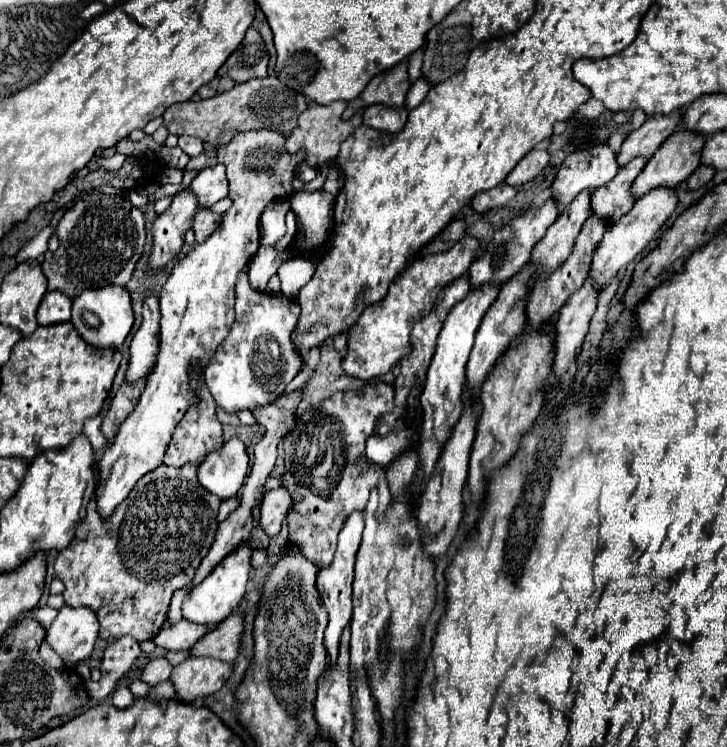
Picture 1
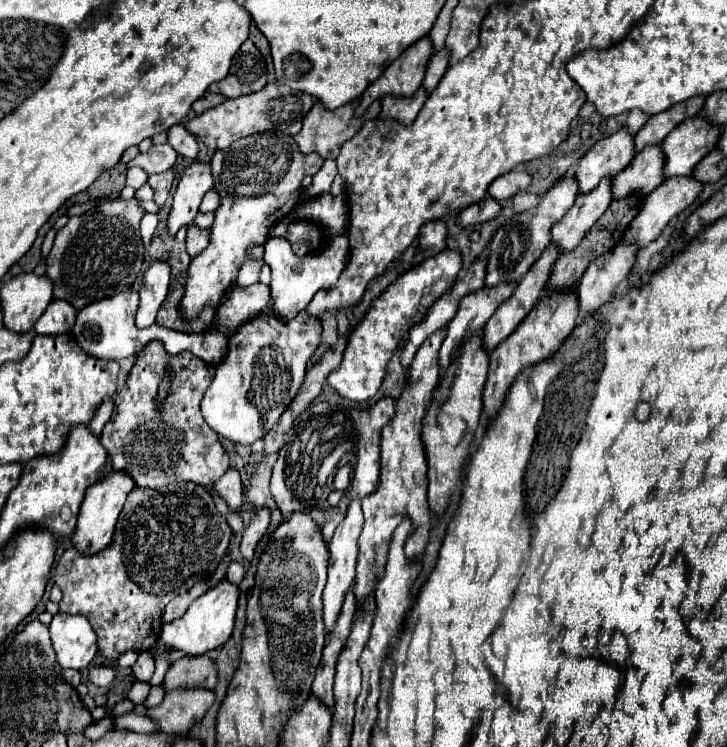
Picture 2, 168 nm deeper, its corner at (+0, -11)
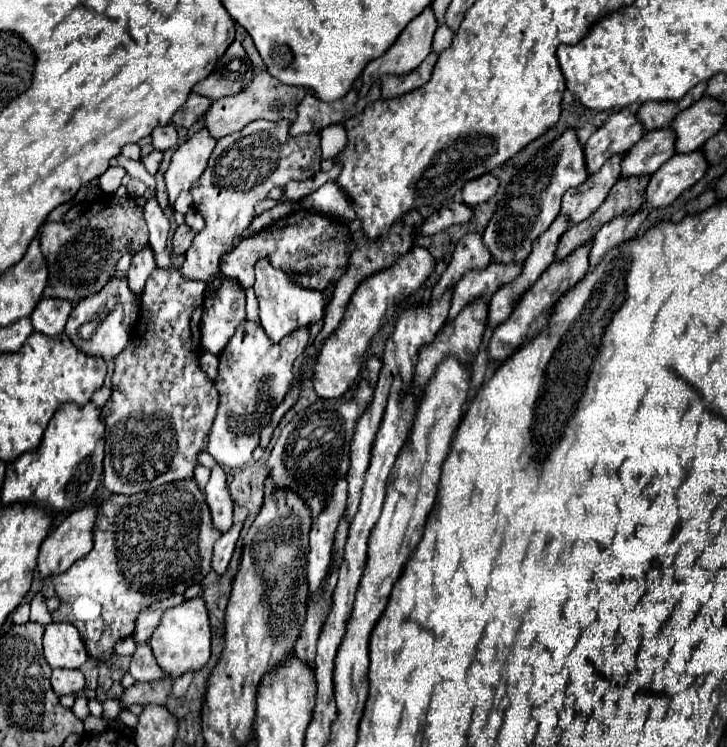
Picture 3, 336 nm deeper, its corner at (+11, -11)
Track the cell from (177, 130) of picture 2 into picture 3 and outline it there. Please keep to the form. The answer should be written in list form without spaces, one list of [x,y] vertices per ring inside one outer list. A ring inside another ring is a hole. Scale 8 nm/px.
[[[170,123],[166,127],[156,127],[152,131],[152,145],[158,151],[168,151],[168,149],[176,149],[178,147],[178,133],[176,127]]]

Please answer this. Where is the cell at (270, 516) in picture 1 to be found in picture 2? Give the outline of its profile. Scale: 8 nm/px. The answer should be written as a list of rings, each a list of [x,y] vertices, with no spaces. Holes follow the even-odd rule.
[[[259,509],[259,511],[253,515],[249,527],[243,531],[243,539],[241,539],[241,545],[239,545],[241,555],[243,555],[245,561],[251,561],[253,551],[255,551],[259,539],[261,539],[261,537],[265,535],[265,531],[267,531],[267,525],[269,525],[269,509]]]

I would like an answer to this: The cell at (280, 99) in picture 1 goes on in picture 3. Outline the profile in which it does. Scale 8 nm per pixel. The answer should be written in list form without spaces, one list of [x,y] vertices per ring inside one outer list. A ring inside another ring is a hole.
[[[262,71],[254,77],[254,81],[242,93],[212,101],[210,109],[204,115],[204,127],[208,129],[208,133],[214,139],[222,139],[230,133],[240,131],[242,127],[246,127],[248,123],[252,123],[256,119],[268,119],[268,121],[288,119],[292,123],[296,119],[296,109],[298,109],[300,101],[304,99],[304,95],[306,95],[304,87],[284,85],[278,79],[274,79],[272,75],[268,75],[268,71]]]

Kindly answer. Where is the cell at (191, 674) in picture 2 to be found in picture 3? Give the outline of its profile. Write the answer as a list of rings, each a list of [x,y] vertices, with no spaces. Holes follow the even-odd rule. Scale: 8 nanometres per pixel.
[[[164,675],[160,681],[154,681],[154,683],[134,683],[132,687],[128,687],[122,693],[120,701],[122,701],[124,709],[128,709],[134,703],[140,703],[140,705],[166,703],[166,699],[172,693],[172,683],[174,683],[174,679],[168,675]]]

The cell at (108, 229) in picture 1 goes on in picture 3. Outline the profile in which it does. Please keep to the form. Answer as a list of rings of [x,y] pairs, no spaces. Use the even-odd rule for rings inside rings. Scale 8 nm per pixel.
[[[134,197],[126,199],[102,199],[92,203],[92,207],[80,215],[74,221],[68,223],[46,223],[42,227],[42,237],[40,237],[40,249],[46,257],[48,265],[48,285],[44,289],[44,297],[54,297],[54,299],[66,299],[70,303],[78,303],[88,295],[98,293],[112,277],[114,277],[114,267],[118,259],[128,253],[128,251],[140,251],[148,245],[148,227],[144,223],[142,215],[142,203],[136,203]]]

